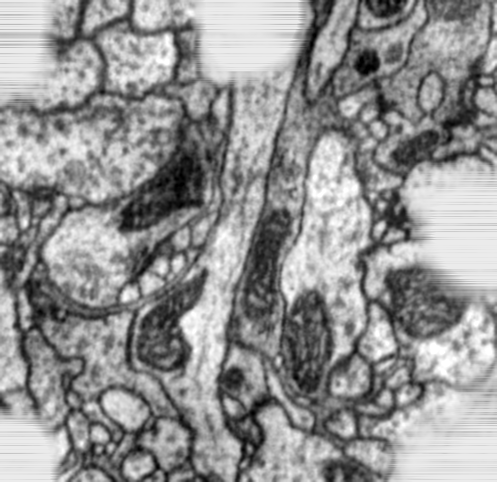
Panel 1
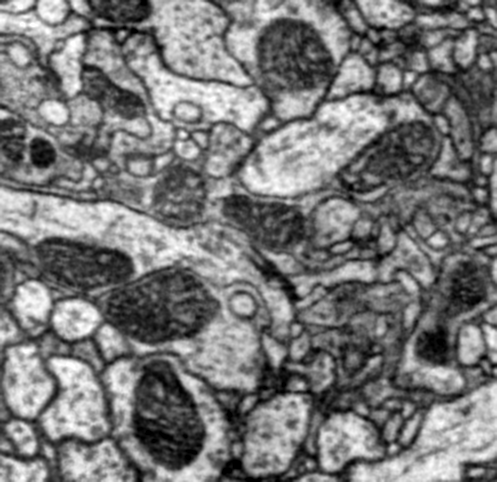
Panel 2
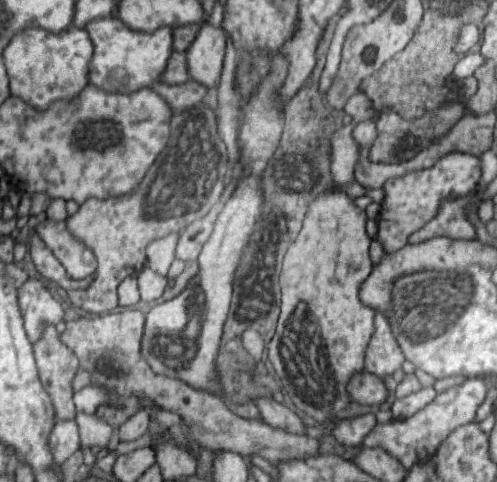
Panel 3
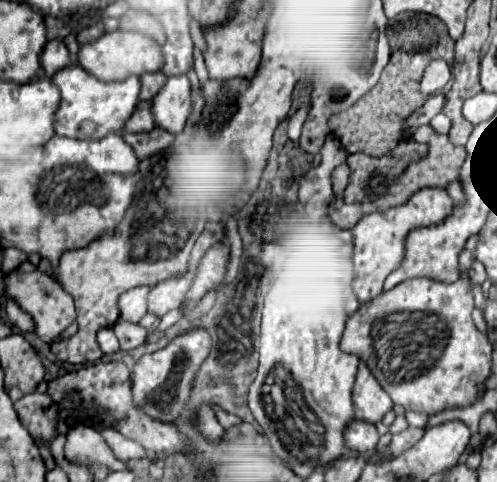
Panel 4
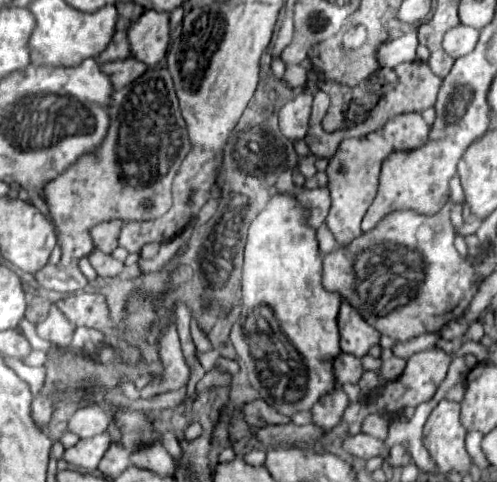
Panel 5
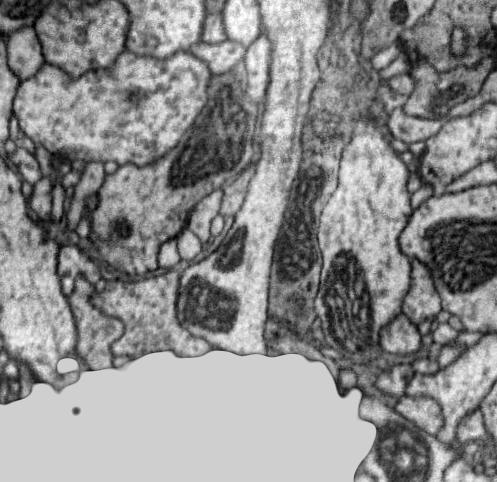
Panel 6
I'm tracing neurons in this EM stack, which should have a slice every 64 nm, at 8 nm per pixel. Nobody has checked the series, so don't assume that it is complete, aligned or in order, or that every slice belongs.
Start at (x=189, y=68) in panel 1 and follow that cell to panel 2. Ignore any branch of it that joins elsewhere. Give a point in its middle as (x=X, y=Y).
(x=88, y=349)

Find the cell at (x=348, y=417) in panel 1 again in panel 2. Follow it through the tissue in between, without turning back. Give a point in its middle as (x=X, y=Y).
(x=433, y=91)

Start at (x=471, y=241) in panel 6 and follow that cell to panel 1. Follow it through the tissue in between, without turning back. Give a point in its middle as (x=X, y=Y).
(x=433, y=288)

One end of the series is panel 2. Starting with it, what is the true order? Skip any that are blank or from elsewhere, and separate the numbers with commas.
2, 5, 4, 3, 6, 1

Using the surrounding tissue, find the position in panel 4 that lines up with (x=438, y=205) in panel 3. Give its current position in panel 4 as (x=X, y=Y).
(x=414, y=244)

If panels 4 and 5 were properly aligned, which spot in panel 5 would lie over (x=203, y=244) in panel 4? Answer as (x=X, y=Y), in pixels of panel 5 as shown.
(x=184, y=174)

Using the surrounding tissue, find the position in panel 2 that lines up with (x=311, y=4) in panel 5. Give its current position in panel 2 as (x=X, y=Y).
(x=26, y=157)

